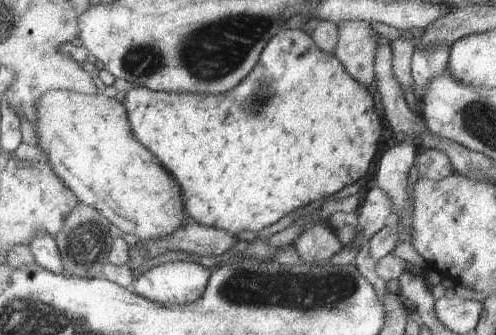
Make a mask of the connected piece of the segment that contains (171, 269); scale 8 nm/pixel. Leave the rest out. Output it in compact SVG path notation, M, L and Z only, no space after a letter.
M167 261L142 272L133 291L165 306L194 303L207 286L210 271L192 261Z

